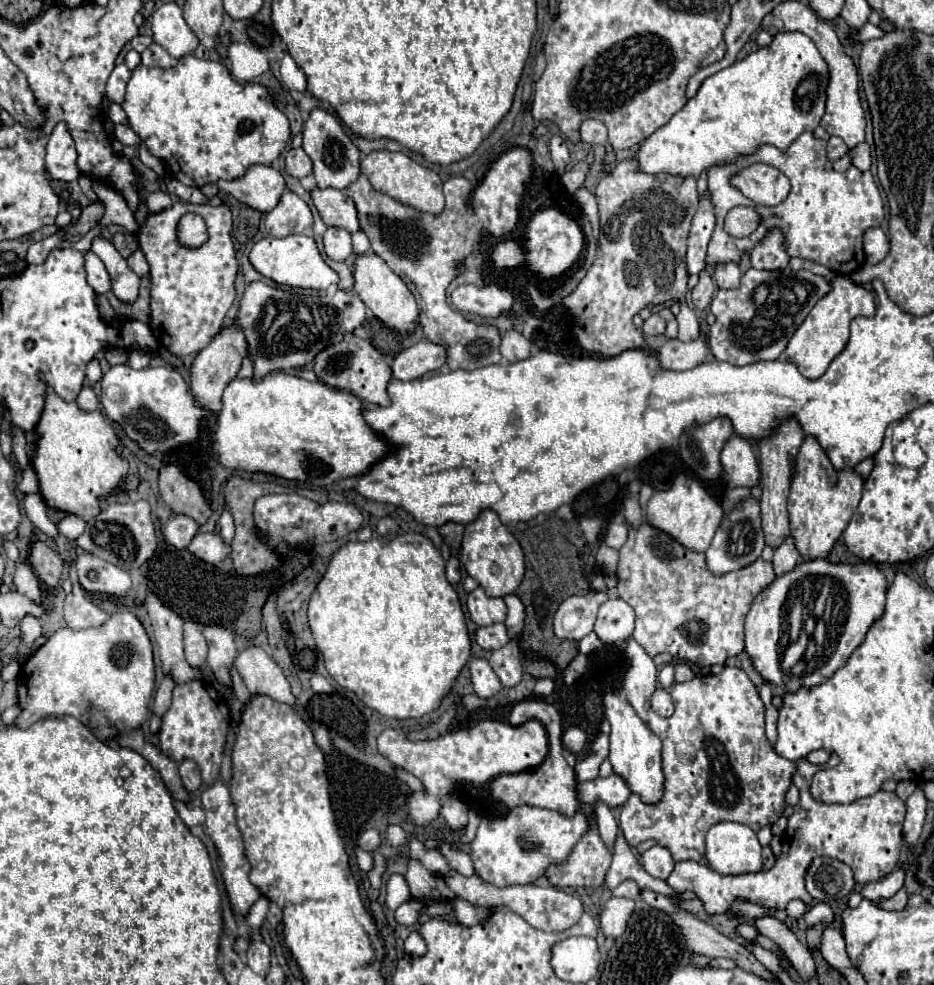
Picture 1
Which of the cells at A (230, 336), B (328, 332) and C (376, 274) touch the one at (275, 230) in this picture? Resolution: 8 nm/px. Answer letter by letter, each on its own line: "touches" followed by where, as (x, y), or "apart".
A: apart
B: apart
C: apart

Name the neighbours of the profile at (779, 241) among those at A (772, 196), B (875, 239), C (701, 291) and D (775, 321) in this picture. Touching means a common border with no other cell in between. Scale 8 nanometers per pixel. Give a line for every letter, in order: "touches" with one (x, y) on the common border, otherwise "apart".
A: apart
B: apart
C: apart
D: touches (768, 269)

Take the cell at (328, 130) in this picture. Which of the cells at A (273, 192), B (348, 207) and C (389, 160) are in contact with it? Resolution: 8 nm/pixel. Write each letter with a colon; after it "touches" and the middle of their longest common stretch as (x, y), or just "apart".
A: apart
B: touches (330, 187)
C: touches (359, 164)

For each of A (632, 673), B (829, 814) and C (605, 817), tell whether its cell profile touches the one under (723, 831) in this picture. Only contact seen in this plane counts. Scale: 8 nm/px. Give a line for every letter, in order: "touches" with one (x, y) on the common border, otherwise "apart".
A: touches (718, 823)
B: touches (729, 874)
C: apart

